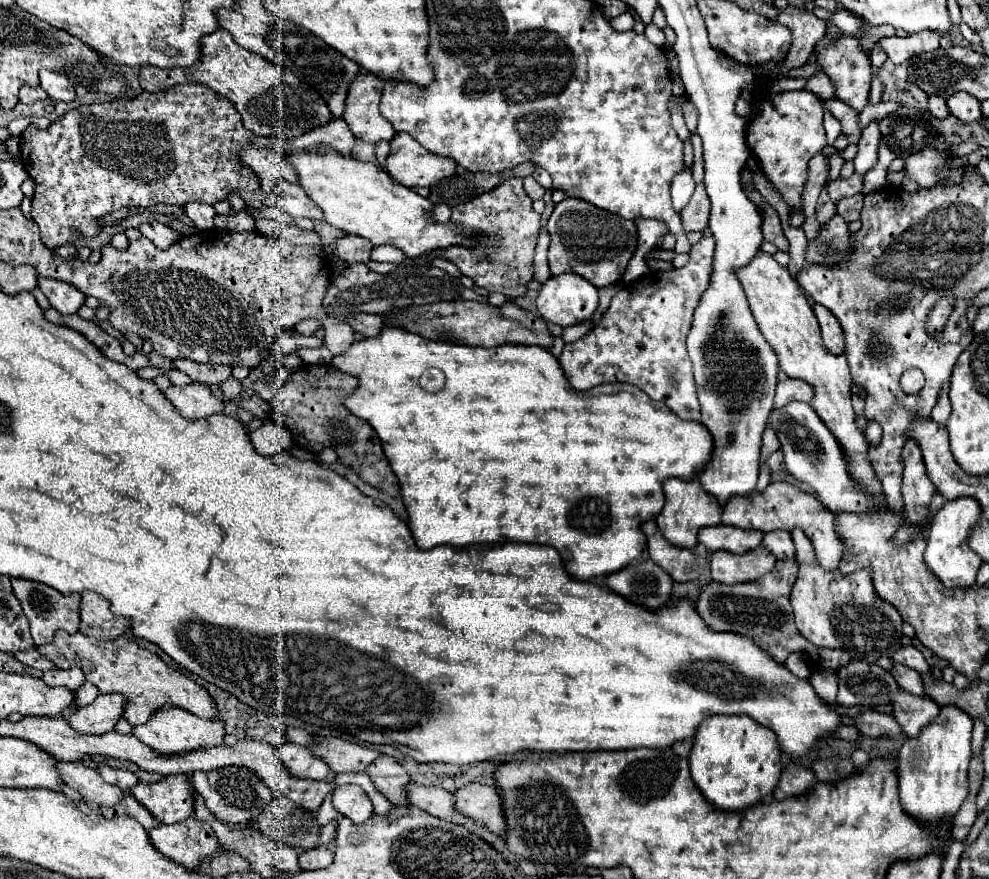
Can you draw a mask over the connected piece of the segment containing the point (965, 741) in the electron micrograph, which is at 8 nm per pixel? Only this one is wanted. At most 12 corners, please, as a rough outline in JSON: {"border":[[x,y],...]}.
{"border":[[945,705],[899,751],[903,809],[929,827],[967,797],[973,719]]}

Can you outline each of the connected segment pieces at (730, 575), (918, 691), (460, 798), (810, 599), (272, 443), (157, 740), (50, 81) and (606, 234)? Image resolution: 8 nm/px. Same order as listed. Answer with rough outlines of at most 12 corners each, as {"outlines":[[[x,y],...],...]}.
{"outlines":[[[765,547],[743,555],[715,551],[711,577],[717,583],[749,583],[775,567]],[[893,663],[891,675],[901,689],[925,695],[917,671]],[[469,783],[453,795],[457,811],[507,835],[495,787]],[[795,527],[791,605],[817,647],[875,663],[901,647],[903,619],[871,569],[817,563]],[[275,421],[253,431],[257,453],[283,453],[295,445],[291,433]],[[161,707],[133,735],[159,753],[223,743],[225,721]],[[39,71],[41,89],[53,99],[75,99],[73,83],[57,71]],[[575,197],[547,221],[551,275],[623,277],[637,225]]]}

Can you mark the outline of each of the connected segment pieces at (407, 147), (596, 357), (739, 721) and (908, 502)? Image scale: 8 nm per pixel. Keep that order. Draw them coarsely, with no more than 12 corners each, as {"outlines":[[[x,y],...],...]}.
{"outlines":[[[395,135],[385,171],[395,185],[431,187],[455,173],[451,159]],[[715,239],[611,299],[559,363],[701,421],[685,339]],[[711,715],[689,765],[713,807],[777,787],[777,735],[747,715]],[[917,443],[903,445],[905,521],[923,527],[935,485]]]}

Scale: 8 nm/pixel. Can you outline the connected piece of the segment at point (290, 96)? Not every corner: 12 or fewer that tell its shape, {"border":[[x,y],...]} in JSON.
{"border":[[201,37],[191,67],[145,65],[145,91],[201,83],[263,137],[299,137],[331,111],[293,73]]}

